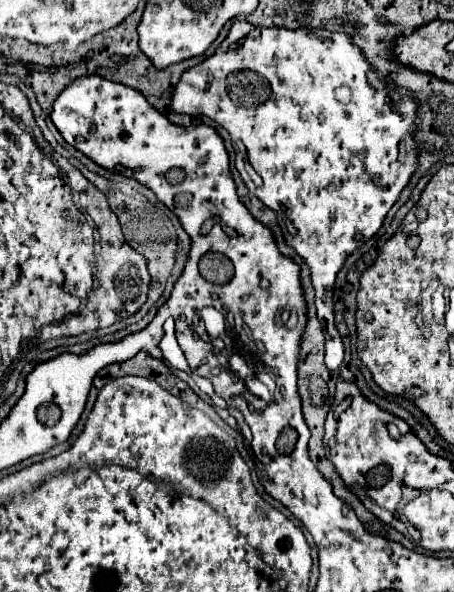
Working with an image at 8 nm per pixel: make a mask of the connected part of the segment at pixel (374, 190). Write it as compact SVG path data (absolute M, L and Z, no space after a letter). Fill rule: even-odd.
M260 28L258 36L250 34L240 38L240 44L230 44L230 34L218 46L214 56L186 70L174 90L172 110L178 114L204 114L216 124L228 130L232 138L240 138L246 146L248 162L262 176L264 186L260 188L260 200L272 208L282 224L284 240L294 252L308 264L310 280L316 292L318 320L324 330L324 364L330 370L338 370L344 356L342 338L334 326L334 314L330 300L324 300L328 288L334 286L336 274L342 268L348 254L358 246L368 242L382 226L388 210L398 200L402 188L412 176L412 166L398 160L400 144L400 118L388 106L388 94L382 90L352 90L350 102L342 104L336 100L334 90L338 84L330 80L330 66L314 68L300 66L302 46L310 44L350 44L350 38L342 32L324 32L302 36L308 40L300 42L300 32L308 30L288 30L288 28ZM286 218L296 230L294 238L286 238Z

